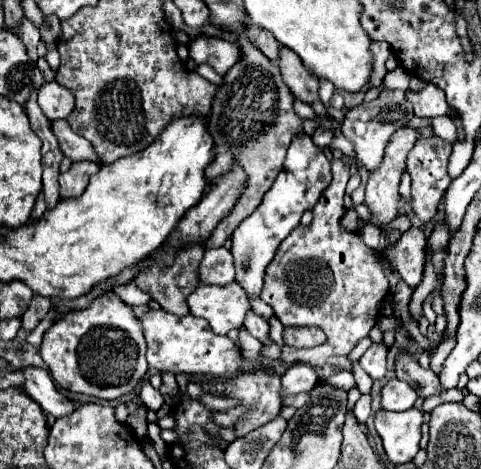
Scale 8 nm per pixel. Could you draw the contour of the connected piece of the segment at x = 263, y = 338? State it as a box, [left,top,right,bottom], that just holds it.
[244,310,272,346]

